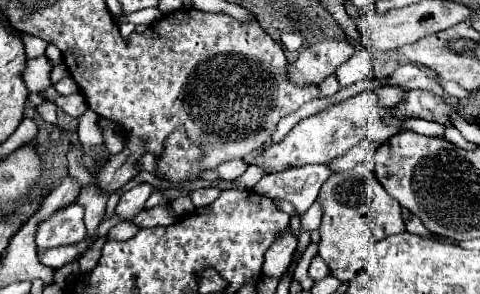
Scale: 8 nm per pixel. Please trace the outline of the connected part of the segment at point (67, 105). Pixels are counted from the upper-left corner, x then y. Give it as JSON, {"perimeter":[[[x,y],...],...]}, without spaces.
{"perimeter":[[[48,86],[46,90],[42,90],[42,96],[44,96],[48,102],[56,104],[58,108],[62,108],[66,114],[74,116],[74,118],[82,116],[82,114],[84,114],[84,110],[88,108],[80,92],[74,92],[74,94],[64,96],[64,94],[58,94],[58,92],[54,90],[54,86]]]}

